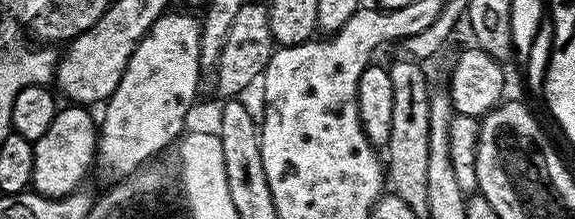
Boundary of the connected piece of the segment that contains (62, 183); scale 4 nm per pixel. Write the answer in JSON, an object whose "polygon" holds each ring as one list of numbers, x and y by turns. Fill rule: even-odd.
{"polygon":[[65,106,58,111,56,118,47,129,47,134,33,145,35,170,33,171,32,191,40,196,60,198,70,196,82,187,81,179,92,169,97,155,98,121,88,107]]}

